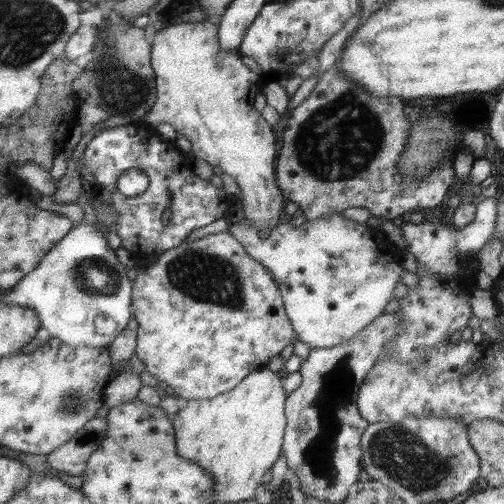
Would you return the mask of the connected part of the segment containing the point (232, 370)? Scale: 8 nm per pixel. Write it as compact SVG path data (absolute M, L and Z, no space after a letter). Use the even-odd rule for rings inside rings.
M222 232L219 234L209 235L202 239L187 242L175 246L174 249L168 249L167 253L154 264L149 264L144 267L143 271L138 271L133 274L132 285L132 308L134 310L135 321L138 323L138 349L136 354L144 362L147 370L152 376L157 378L162 384L170 386L179 398L184 400L210 400L216 398L220 394L231 392L236 386L248 377L255 370L260 370L266 367L266 364L278 356L286 346L292 344L296 356L300 356L303 360L309 355L312 350L308 345L301 341L294 340L294 328L290 326L291 319L286 318L284 307L282 306L281 292L278 292L276 284L272 282L270 274L266 272L266 268L254 260L254 256L248 250L244 250L245 246L238 239L235 239L230 233Z

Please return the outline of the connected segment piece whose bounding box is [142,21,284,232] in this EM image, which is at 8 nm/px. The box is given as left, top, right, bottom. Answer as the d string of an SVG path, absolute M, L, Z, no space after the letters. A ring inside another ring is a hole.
M204 21L202 23L184 23L176 26L167 26L164 30L159 30L153 38L151 45L151 67L155 72L155 79L157 82L157 99L152 105L152 108L142 118L146 120L146 124L150 124L152 128L158 128L161 124L169 124L175 128L175 131L180 136L185 136L191 142L191 152L194 158L202 158L206 160L212 167L220 166L226 174L230 174L240 187L242 193L242 205L244 207L245 219L249 220L252 228L258 232L265 229L274 230L280 222L280 212L282 212L282 196L280 188L276 186L276 178L274 178L274 164L276 164L276 140L274 140L274 132L270 128L270 124L264 122L262 113L254 108L254 98L258 94L258 90L262 88L262 76L260 73L254 74L238 56L238 51L223 51L222 46L219 45L219 27L218 23Z

